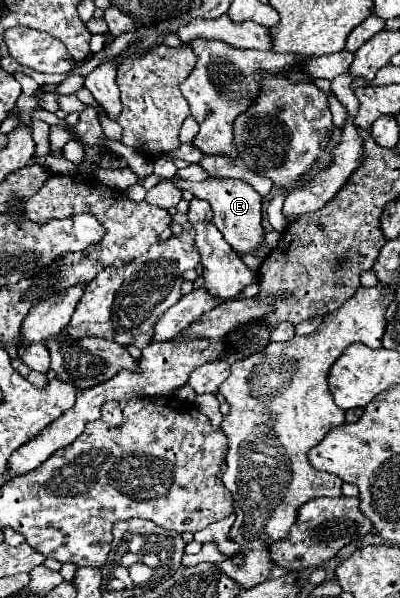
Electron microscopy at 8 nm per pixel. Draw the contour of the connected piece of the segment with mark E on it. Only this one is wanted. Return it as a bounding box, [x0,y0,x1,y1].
[165,178,263,252]

